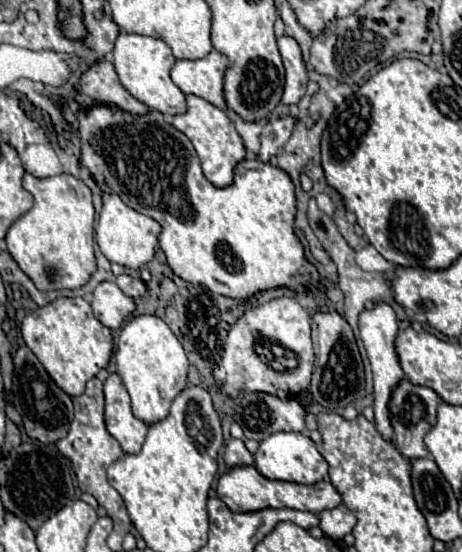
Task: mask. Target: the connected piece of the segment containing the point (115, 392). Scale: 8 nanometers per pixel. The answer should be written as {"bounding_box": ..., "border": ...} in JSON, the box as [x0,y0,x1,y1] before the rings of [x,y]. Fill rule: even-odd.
{"bounding_box":[104,374,146,454],"border":[[[110,374],[104,382],[106,396],[106,428],[118,440],[124,452],[136,454],[142,448],[142,438],[146,438],[146,424],[134,418],[130,410],[130,396],[118,378],[118,374]]]}

